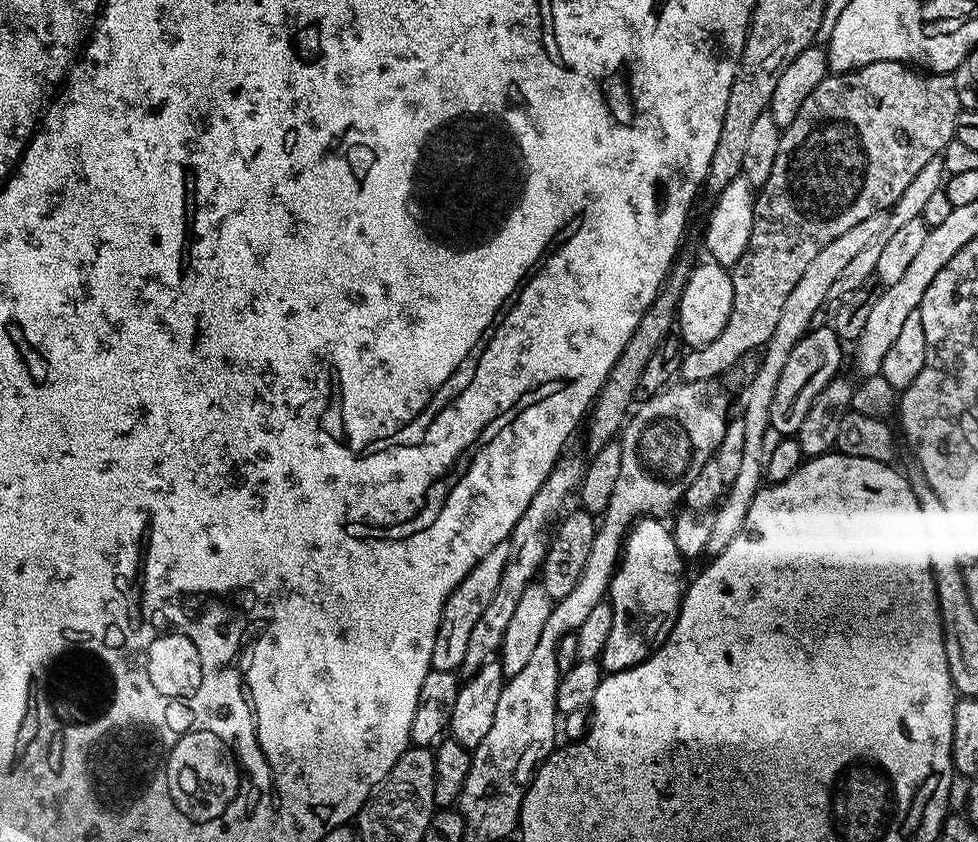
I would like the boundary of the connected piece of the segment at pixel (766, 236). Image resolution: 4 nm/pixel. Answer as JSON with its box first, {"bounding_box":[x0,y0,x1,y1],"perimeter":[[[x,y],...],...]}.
{"bounding_box":[678,60,961,385],"perimeter":[[[879,60],[861,68],[853,68],[851,72],[829,74],[822,82],[818,82],[818,86],[814,86],[814,91],[810,93],[810,98],[806,98],[806,102],[802,102],[802,110],[798,110],[794,122],[790,122],[790,126],[781,131],[778,154],[774,157],[774,166],[770,166],[770,178],[766,178],[766,182],[755,193],[750,242],[746,242],[746,250],[742,254],[742,258],[738,258],[738,262],[730,269],[734,286],[734,302],[730,306],[730,318],[726,318],[726,326],[722,330],[722,334],[718,334],[718,338],[714,338],[714,342],[706,342],[706,346],[683,353],[678,373],[679,379],[685,384],[711,385],[712,380],[726,375],[743,356],[750,355],[755,348],[756,351],[763,349],[770,334],[774,334],[774,326],[778,326],[778,317],[782,314],[782,306],[786,303],[786,297],[790,294],[790,290],[794,290],[798,278],[802,278],[806,266],[810,266],[811,260],[823,248],[830,246],[830,242],[834,242],[834,238],[839,238],[844,231],[851,230],[857,222],[866,222],[866,218],[879,216],[885,210],[891,209],[892,205],[898,202],[898,198],[902,198],[906,186],[910,186],[910,182],[914,182],[918,170],[922,170],[922,166],[926,166],[926,162],[937,159],[943,153],[944,147],[954,139],[956,120],[961,111],[956,81],[951,75],[925,74],[915,67],[900,63],[899,60]]]}

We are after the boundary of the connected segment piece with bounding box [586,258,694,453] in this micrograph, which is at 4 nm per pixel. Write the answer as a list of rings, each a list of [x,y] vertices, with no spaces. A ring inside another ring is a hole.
[[[680,258],[669,268],[668,275],[665,277],[664,283],[660,286],[659,294],[646,310],[646,314],[642,314],[642,322],[638,322],[634,334],[630,334],[630,342],[626,342],[626,346],[622,350],[618,362],[614,362],[614,366],[610,370],[606,382],[600,388],[600,393],[592,401],[592,407],[586,416],[586,428],[588,424],[587,451],[589,453],[598,451],[606,442],[615,439],[617,434],[623,429],[626,413],[633,407],[634,390],[639,385],[639,379],[642,377],[642,370],[645,369],[646,362],[650,360],[650,356],[654,354],[656,348],[673,331],[674,321],[677,319],[680,310],[682,290],[690,278],[693,267],[693,261],[690,262]]]

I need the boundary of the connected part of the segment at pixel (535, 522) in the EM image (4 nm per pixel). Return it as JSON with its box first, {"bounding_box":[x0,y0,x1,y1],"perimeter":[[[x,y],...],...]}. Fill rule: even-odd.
{"bounding_box":[458,455,585,677],"perimeter":[[[561,455],[560,459],[556,461],[546,482],[542,482],[538,494],[534,494],[534,498],[530,498],[530,506],[526,506],[522,518],[518,518],[514,530],[508,536],[506,542],[510,546],[510,558],[506,558],[506,567],[502,569],[502,578],[498,581],[498,591],[495,592],[494,599],[486,605],[486,611],[478,617],[478,623],[474,625],[472,633],[470,633],[466,645],[466,658],[462,658],[462,666],[458,669],[461,677],[473,676],[483,664],[493,663],[494,657],[502,646],[502,638],[506,638],[510,617],[513,616],[522,594],[539,577],[540,567],[546,558],[548,549],[550,525],[557,519],[556,514],[560,507],[567,502],[568,495],[571,492],[573,495],[579,489],[584,477],[585,459],[568,455]]]}

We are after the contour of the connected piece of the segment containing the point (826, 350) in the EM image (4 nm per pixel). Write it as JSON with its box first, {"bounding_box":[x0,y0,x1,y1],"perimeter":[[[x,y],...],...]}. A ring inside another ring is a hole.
{"bounding_box":[769,326,844,438],"perimeter":[[[831,326],[813,327],[790,350],[790,358],[786,358],[786,366],[782,370],[782,378],[778,378],[778,386],[774,389],[774,402],[770,402],[769,429],[784,438],[795,437],[798,426],[806,418],[810,406],[814,406],[814,398],[822,394],[822,390],[831,380],[837,379],[840,363],[844,360],[842,341]]]}

